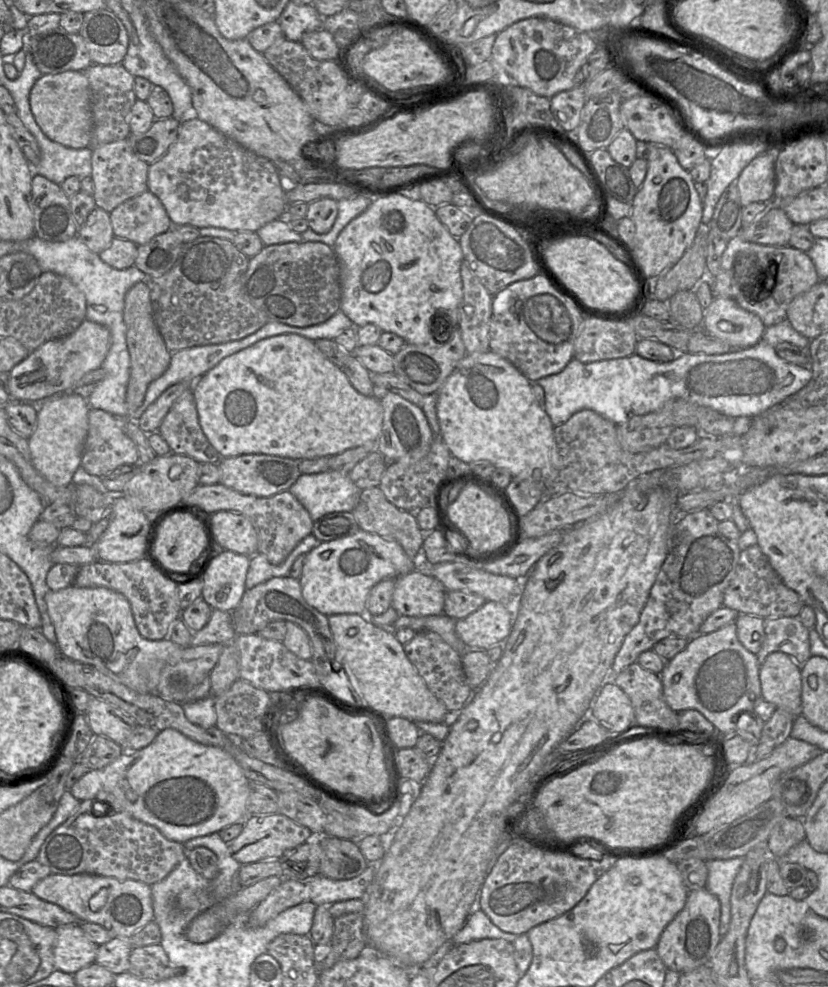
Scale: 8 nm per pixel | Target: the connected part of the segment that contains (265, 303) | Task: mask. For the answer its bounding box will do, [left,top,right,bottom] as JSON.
[243,241,340,327]

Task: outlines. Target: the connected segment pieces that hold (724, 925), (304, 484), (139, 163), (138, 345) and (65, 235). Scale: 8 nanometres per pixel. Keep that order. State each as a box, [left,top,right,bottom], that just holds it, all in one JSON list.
[[705,857,744,937],[288,471,362,522],[91,139,149,213],[124,281,172,416],[30,173,78,242]]

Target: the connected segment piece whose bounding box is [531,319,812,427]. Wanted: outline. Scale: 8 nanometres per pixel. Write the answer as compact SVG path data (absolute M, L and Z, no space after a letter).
M785 319L766 327L761 340L746 349L718 355L680 353L672 361L666 363L651 361L637 354L590 363L582 363L573 358L561 372L531 383L536 383L544 389L544 410L555 427L565 423L576 412L584 409L592 410L619 426L633 416L658 411L669 401L677 398L711 408L728 417L754 417L781 404L786 398L804 388L812 378L811 368L791 364L780 358L775 351L775 346L780 342L788 342L800 349L808 349L810 341L797 332L788 319Z

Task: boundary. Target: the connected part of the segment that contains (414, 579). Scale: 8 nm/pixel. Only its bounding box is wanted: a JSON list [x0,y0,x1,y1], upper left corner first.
[391,571,446,616]

